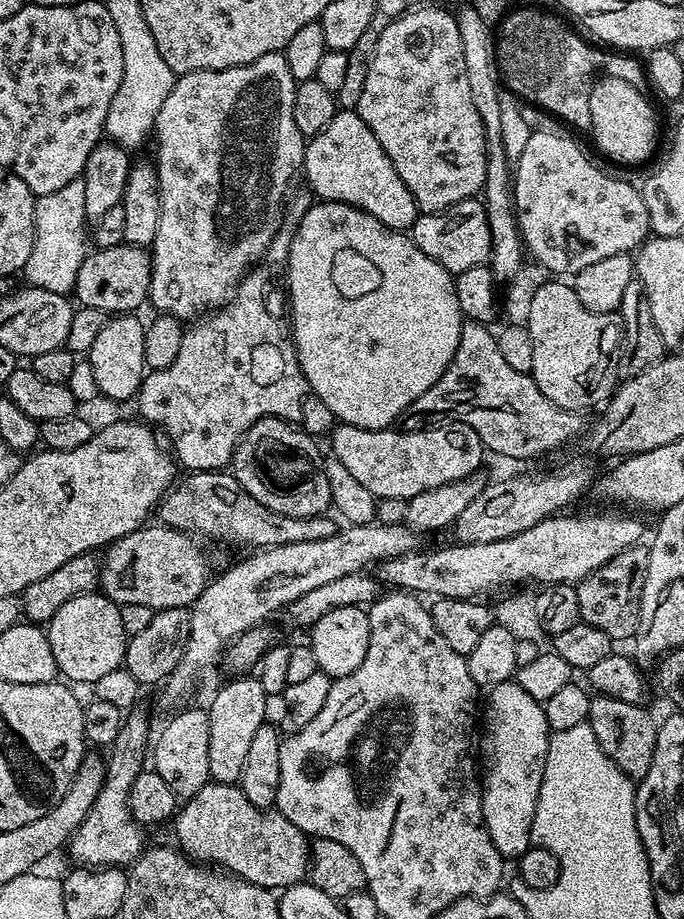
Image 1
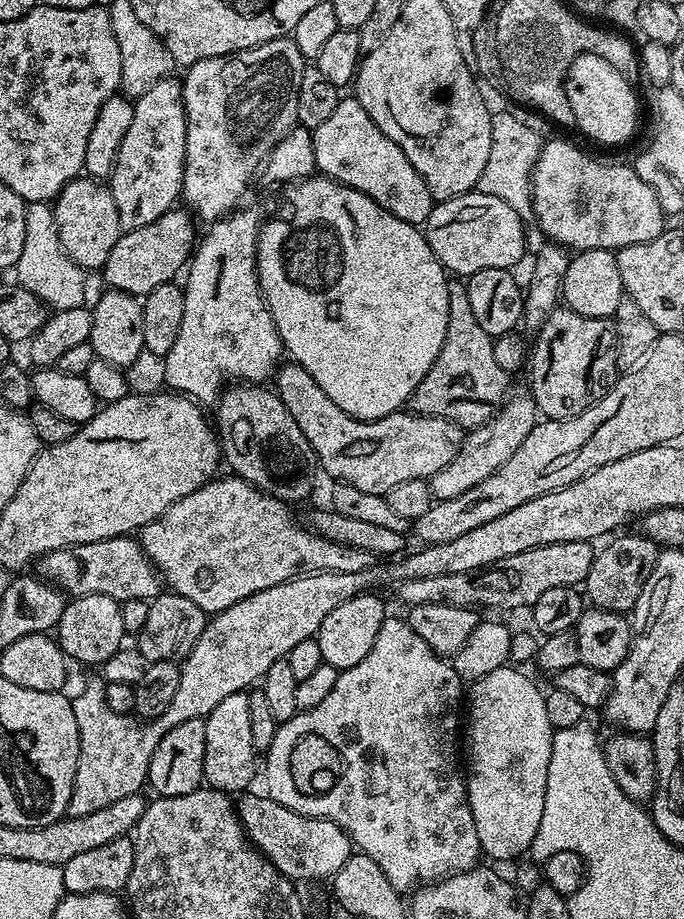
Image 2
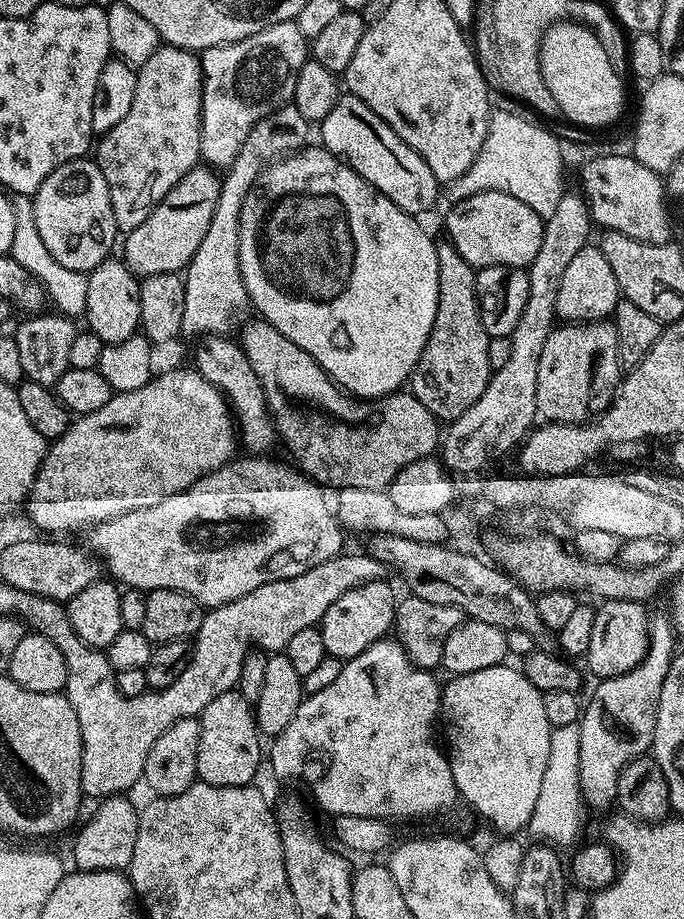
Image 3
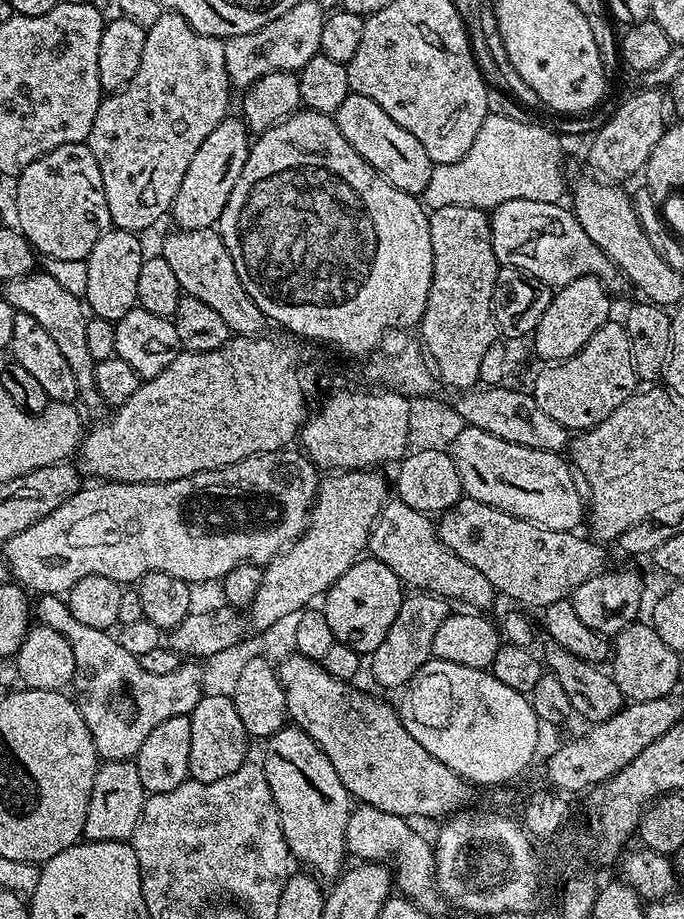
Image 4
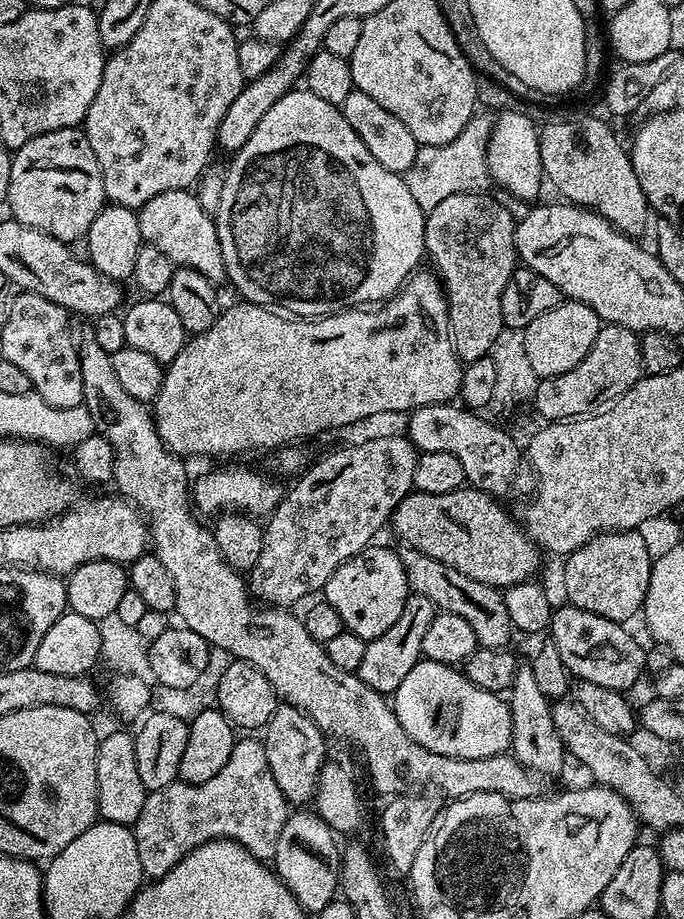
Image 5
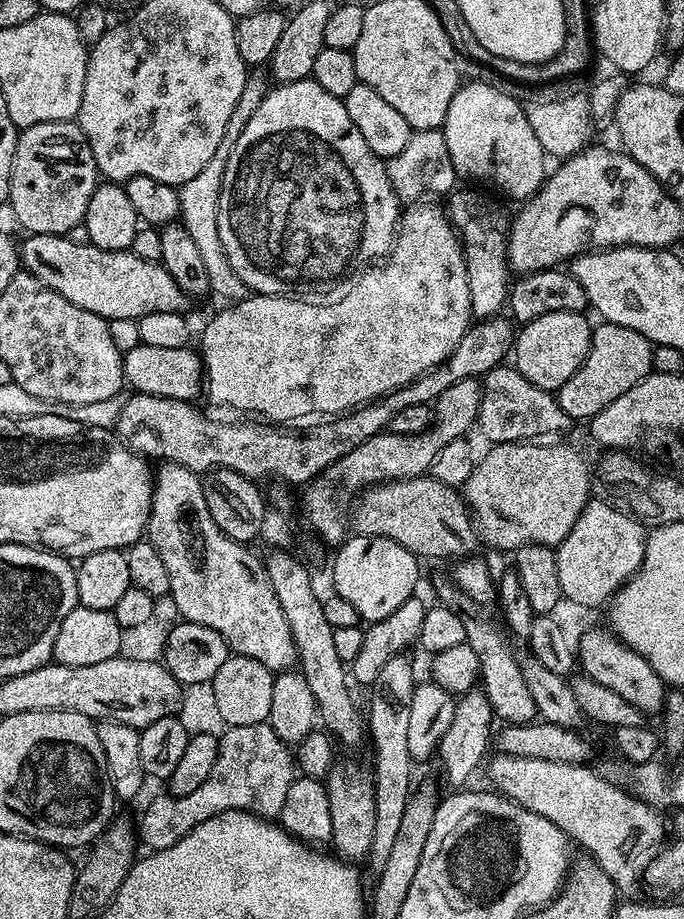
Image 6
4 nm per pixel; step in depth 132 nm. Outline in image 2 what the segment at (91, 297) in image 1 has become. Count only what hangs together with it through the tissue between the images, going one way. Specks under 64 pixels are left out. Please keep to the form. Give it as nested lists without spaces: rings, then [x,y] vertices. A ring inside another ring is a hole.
[[[173,210],[150,222],[150,226],[124,232],[118,242],[114,242],[114,250],[110,250],[110,258],[106,258],[104,263],[102,275],[108,283],[105,285],[109,289],[143,298],[150,294],[150,290],[173,283],[176,275],[185,271],[198,240],[198,231],[192,225],[193,217],[184,212]]]

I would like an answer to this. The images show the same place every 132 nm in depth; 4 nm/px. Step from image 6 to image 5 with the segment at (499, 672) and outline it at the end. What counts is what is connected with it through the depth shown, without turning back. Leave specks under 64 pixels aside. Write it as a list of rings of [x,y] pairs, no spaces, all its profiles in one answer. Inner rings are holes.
[[[407,546],[399,549],[398,559],[406,570],[409,589],[415,595],[430,598],[430,602],[434,602],[439,611],[460,615],[474,629],[479,647],[509,647],[508,639],[514,636],[514,629],[510,622],[510,614],[506,611],[504,593],[501,589],[486,586],[486,582],[474,582],[474,578],[466,578],[466,574],[458,574],[454,566],[446,566],[446,562],[426,558],[418,550]]]

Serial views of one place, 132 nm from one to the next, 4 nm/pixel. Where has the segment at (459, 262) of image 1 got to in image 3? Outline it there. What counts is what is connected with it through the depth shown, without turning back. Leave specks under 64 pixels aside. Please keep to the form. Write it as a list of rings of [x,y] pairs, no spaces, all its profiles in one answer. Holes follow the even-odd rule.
[[[480,192],[459,205],[460,212],[448,216],[451,241],[468,264],[479,270],[491,264],[528,268],[534,262],[544,237],[542,217],[526,202],[510,198],[508,192]]]

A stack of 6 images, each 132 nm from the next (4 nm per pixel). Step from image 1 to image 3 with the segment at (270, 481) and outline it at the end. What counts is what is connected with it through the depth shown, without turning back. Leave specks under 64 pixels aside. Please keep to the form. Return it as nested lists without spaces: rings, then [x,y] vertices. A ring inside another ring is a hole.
[[[208,334],[205,337],[205,340],[196,348],[195,371],[200,372],[216,388],[224,392],[231,402],[233,411],[239,420],[239,427],[241,424],[243,432],[250,436],[247,451],[252,454],[267,453],[269,451],[267,448],[272,444],[272,436],[274,440],[274,428],[268,419],[264,391],[254,370],[250,370],[250,362],[246,354],[235,339],[227,340],[224,334]]]

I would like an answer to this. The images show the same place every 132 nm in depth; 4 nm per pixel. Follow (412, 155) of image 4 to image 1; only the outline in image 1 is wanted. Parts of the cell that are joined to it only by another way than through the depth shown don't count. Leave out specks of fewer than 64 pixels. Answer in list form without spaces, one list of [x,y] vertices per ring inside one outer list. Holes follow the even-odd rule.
[[[338,110],[334,118],[330,118],[326,130],[311,137],[304,145],[304,162],[302,176],[317,192],[320,200],[333,200],[354,206],[382,222],[382,226],[411,229],[416,221],[418,209],[414,202],[414,194],[398,178],[398,170],[394,170],[394,162],[386,158],[386,150],[382,150],[378,138],[374,138],[374,130],[362,122],[359,112]]]

